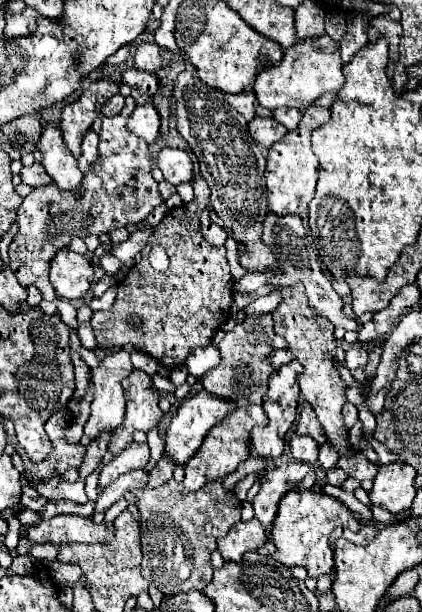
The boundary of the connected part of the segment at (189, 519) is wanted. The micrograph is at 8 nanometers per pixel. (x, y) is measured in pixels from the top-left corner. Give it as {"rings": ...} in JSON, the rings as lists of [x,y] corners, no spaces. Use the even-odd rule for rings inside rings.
{"rings":[[[173,478],[159,488],[135,490],[135,496],[139,498],[137,508],[141,512],[145,580],[163,594],[203,590],[213,576],[211,552],[217,548],[215,542],[241,520],[243,504],[221,482],[205,484],[197,492],[183,494],[181,484]]]}

